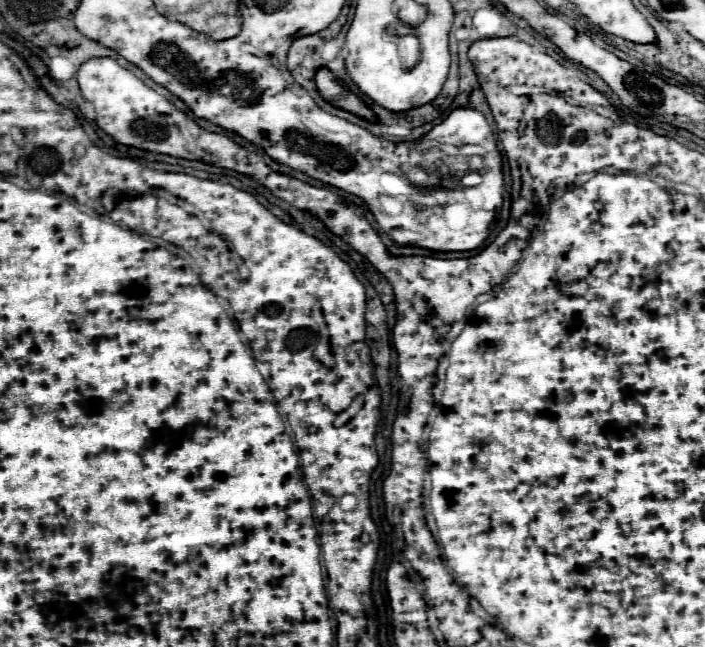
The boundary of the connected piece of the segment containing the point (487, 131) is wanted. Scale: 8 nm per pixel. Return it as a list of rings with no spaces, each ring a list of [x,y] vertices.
[[[455,108],[441,124],[437,124],[429,134],[425,134],[425,140],[455,146],[481,144],[487,148],[487,154],[499,154],[487,118],[479,110],[471,108]]]

